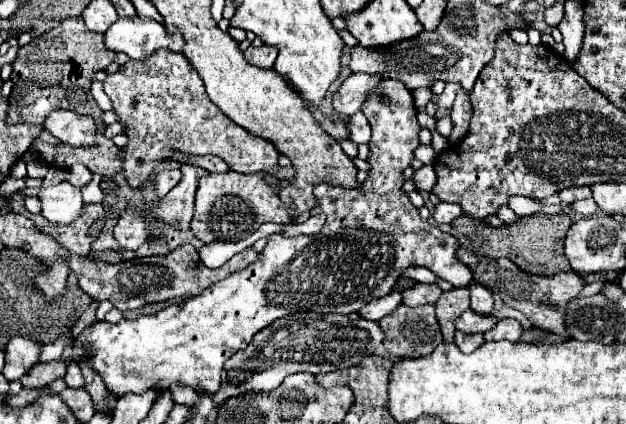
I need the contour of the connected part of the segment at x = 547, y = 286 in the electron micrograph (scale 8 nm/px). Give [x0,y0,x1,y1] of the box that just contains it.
[457,248,585,338]

